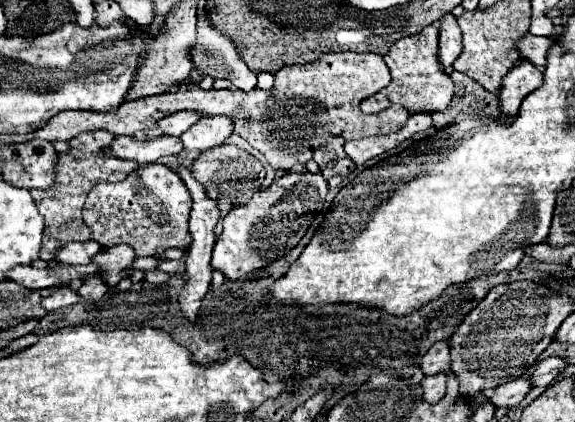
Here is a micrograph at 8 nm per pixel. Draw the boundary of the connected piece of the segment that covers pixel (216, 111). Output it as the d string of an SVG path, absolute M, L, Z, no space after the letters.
M349 51L347 53L327 53L313 63L287 65L287 67L279 69L275 73L275 85L267 91L261 91L261 89L253 89L249 93L245 93L245 91L217 91L217 89L205 91L197 83L179 85L171 93L163 93L163 95L157 95L157 97L145 97L141 101L125 101L113 113L61 111L43 129L21 135L19 141L29 141L29 139L69 141L77 133L93 131L93 129L105 129L105 131L115 133L115 135L133 135L135 131L141 131L145 127L151 129L159 119L163 119L167 115L173 115L177 111L185 111L185 109L197 109L199 113L207 113L207 115L227 115L227 117L231 117L235 121L235 133L239 133L251 147L255 147L271 163L273 169L287 169L287 167L293 167L295 163L305 165L313 157L313 149L317 149L319 145L325 145L331 137L337 137L337 135L341 135L343 139L349 141L349 139L363 139L363 137L371 137L371 135L397 133L409 119L409 113L405 113L405 109L401 109L401 105L395 105L393 109L387 109L385 113L377 113L377 115L365 115L359 109L363 99L375 95L379 89L389 85L389 81L391 81L389 69L387 69L381 55L349 53Z

